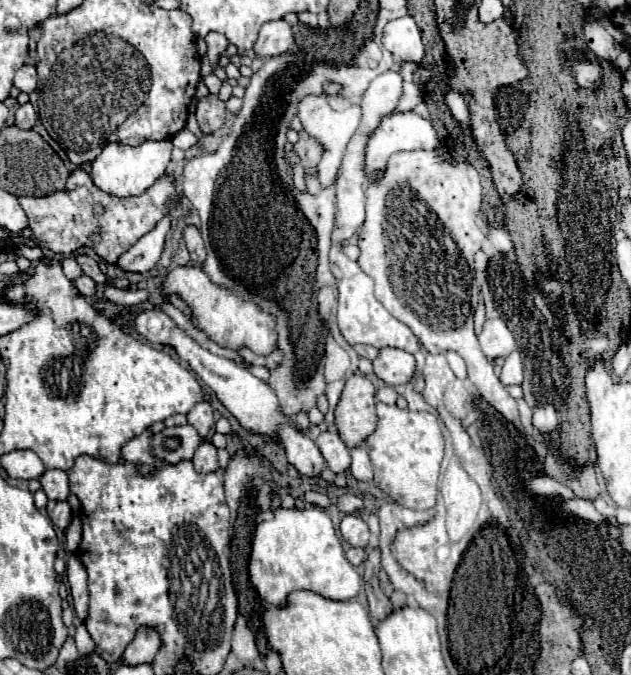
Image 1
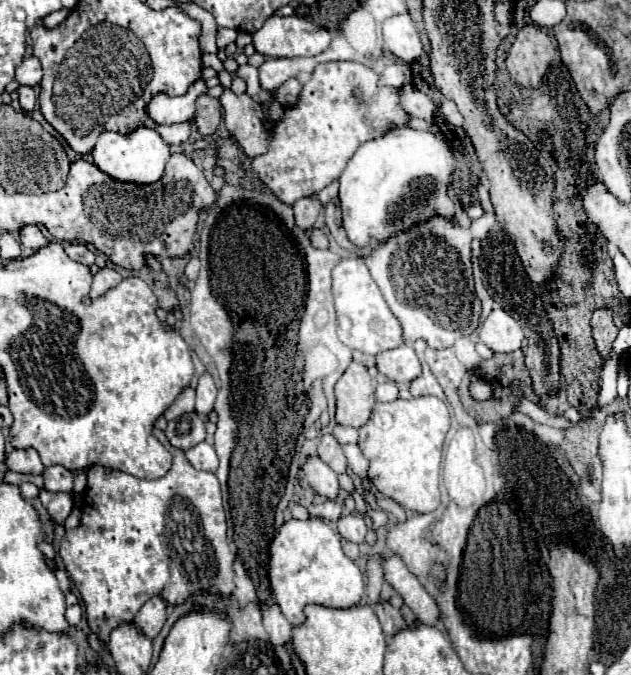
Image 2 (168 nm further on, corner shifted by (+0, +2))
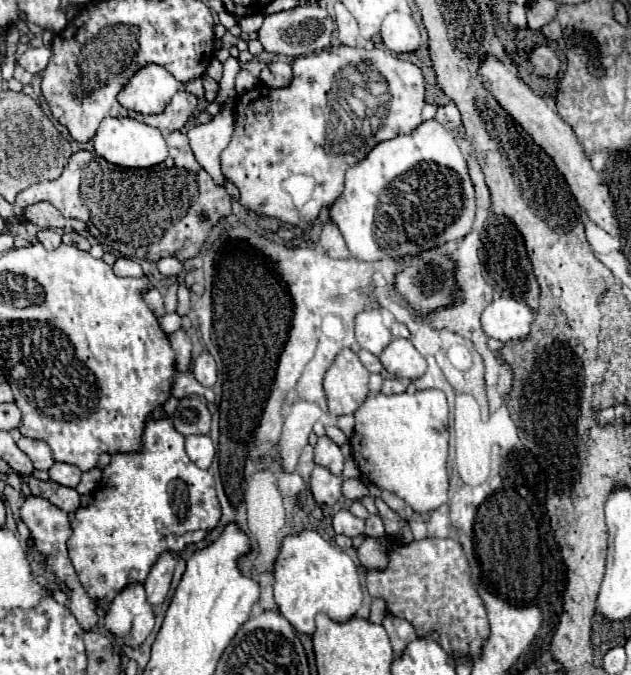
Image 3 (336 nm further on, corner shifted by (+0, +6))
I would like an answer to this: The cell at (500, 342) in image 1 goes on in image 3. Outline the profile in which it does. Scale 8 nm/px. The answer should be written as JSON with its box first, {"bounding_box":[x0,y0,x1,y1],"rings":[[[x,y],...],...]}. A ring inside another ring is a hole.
{"bounding_box":[482,297,534,341],"rings":[[[512,297],[494,299],[482,313],[482,329],[498,341],[516,341],[530,333],[534,311]]]}

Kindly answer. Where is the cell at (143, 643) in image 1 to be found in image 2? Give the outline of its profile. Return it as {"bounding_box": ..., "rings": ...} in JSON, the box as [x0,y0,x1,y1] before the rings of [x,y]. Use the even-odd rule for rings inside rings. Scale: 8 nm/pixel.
{"bounding_box":[134,597,166,639],"rings":[[[152,597],[144,603],[144,607],[136,613],[134,625],[144,637],[154,639],[166,621],[166,601],[162,597]]]}

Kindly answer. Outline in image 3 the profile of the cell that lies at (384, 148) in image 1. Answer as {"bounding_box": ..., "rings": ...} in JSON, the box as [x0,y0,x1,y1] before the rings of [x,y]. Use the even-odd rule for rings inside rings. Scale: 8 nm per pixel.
{"bounding_box":[330,119,474,261],"rings":[[[436,119],[424,121],[408,135],[378,143],[356,167],[346,171],[344,193],[330,207],[332,223],[338,225],[346,247],[358,261],[380,261],[388,257],[418,255],[432,245],[450,245],[470,233],[474,213],[474,187],[468,177],[462,151],[458,149],[454,135]]]}

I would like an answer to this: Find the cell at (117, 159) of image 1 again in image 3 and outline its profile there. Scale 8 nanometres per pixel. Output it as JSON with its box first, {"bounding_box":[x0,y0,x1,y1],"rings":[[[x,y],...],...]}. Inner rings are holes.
{"bounding_box":[92,119,168,167],"rings":[[[104,119],[92,139],[94,151],[106,161],[120,167],[152,167],[168,157],[168,147],[162,133],[156,127],[140,123],[136,119]]]}

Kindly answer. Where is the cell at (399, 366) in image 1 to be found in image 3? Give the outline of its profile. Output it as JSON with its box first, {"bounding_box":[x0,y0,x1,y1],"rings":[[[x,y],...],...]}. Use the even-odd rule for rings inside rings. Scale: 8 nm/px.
{"bounding_box":[380,339,426,379],"rings":[[[394,339],[380,353],[380,363],[396,379],[418,379],[426,373],[426,359],[408,339]]]}

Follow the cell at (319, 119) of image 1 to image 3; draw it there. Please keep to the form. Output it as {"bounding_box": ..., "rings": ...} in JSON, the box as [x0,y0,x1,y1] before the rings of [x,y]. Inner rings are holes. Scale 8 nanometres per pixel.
{"bounding_box":[260,61,292,87],"rings":[[[280,61],[268,63],[260,73],[260,81],[268,87],[286,87],[292,81],[292,67]]]}

